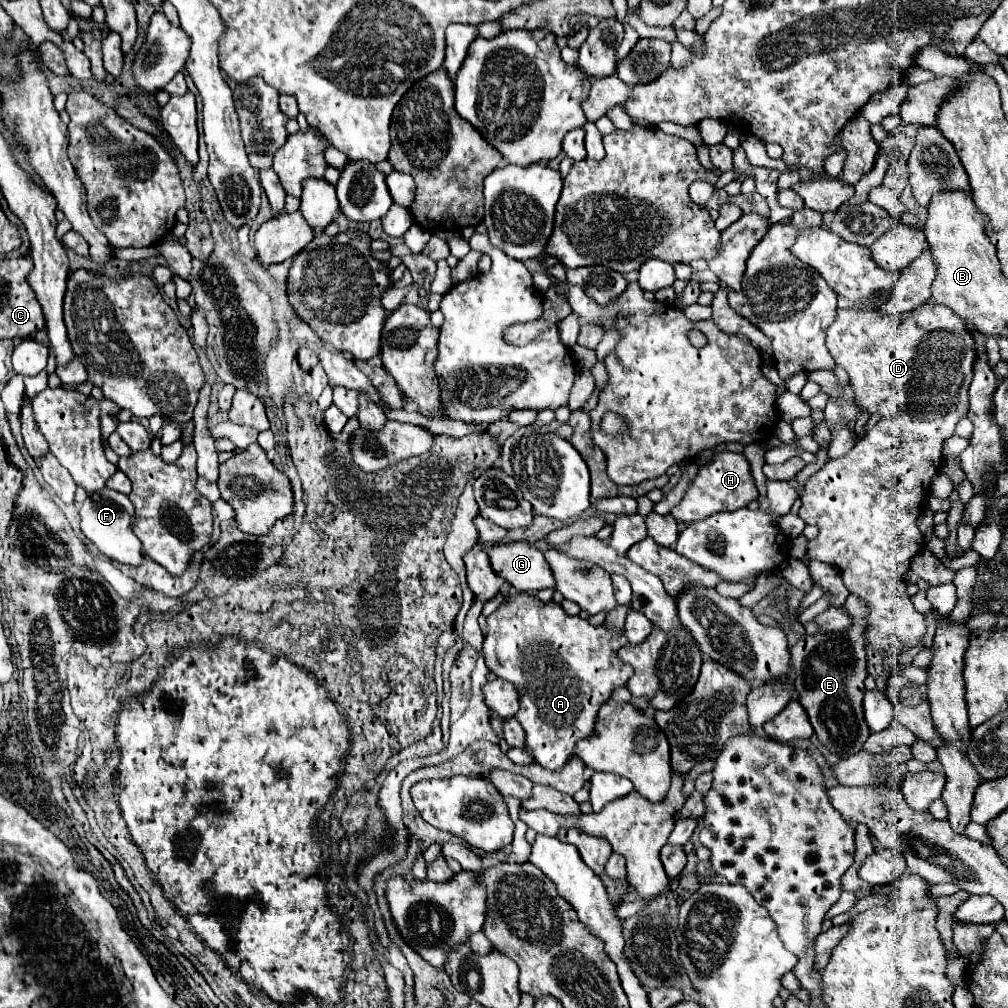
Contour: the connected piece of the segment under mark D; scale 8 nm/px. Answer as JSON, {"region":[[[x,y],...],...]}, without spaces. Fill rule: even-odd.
{"region":[[[923,304],[919,306],[919,320],[905,320],[901,322],[899,326],[893,326],[889,316],[881,316],[879,310],[837,310],[837,318],[835,322],[827,328],[827,348],[833,356],[833,360],[843,366],[849,374],[849,380],[851,380],[851,388],[855,392],[855,400],[867,408],[869,414],[881,414],[881,420],[877,422],[877,426],[873,426],[871,430],[865,432],[865,436],[861,438],[861,442],[855,442],[855,446],[843,456],[843,458],[835,458],[835,460],[829,460],[817,474],[813,474],[807,484],[805,484],[805,492],[801,496],[801,510],[799,510],[799,518],[805,522],[805,524],[813,524],[819,528],[819,534],[807,544],[807,552],[805,552],[805,558],[807,560],[819,560],[819,562],[825,562],[825,564],[831,564],[835,566],[841,576],[843,576],[843,582],[845,586],[849,588],[851,594],[859,596],[867,608],[869,608],[869,616],[867,616],[867,626],[865,626],[865,638],[869,640],[869,646],[877,652],[877,654],[891,654],[895,652],[897,648],[901,648],[903,640],[909,640],[909,648],[917,646],[925,634],[925,616],[919,614],[911,600],[909,600],[909,594],[907,594],[907,584],[903,584],[903,576],[907,574],[909,570],[909,564],[911,564],[911,558],[917,556],[921,550],[923,550],[923,534],[919,532],[917,528],[917,518],[923,510],[921,502],[925,500],[927,496],[927,488],[931,484],[931,478],[939,472],[939,466],[941,466],[941,446],[943,446],[943,440],[949,438],[957,426],[957,422],[961,418],[967,416],[969,412],[969,396],[967,396],[967,390],[969,390],[969,384],[973,380],[973,360],[977,360],[977,352],[975,352],[975,340],[973,340],[973,332],[967,328],[967,324],[953,314],[953,310],[949,310],[947,306],[929,306],[929,304]]]}

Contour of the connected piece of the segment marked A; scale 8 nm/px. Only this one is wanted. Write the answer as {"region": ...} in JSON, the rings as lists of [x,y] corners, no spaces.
{"region":[[[511,594],[499,608],[487,618],[487,636],[483,642],[483,658],[487,668],[507,680],[519,690],[521,708],[515,714],[527,734],[527,748],[533,750],[535,762],[543,768],[559,770],[575,754],[575,744],[593,732],[595,716],[599,706],[609,700],[611,692],[633,676],[633,668],[619,660],[617,652],[625,646],[625,634],[605,628],[603,624],[593,626],[581,616],[569,616],[561,604],[541,602],[529,594]]]}

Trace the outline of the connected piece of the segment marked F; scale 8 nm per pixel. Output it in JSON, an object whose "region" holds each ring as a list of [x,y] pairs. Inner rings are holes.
{"region":[[[111,488],[87,494],[87,500],[81,504],[81,532],[109,558],[137,566],[143,560],[143,554],[141,554],[141,542],[133,534],[133,518],[135,512],[129,496],[119,494]]]}

